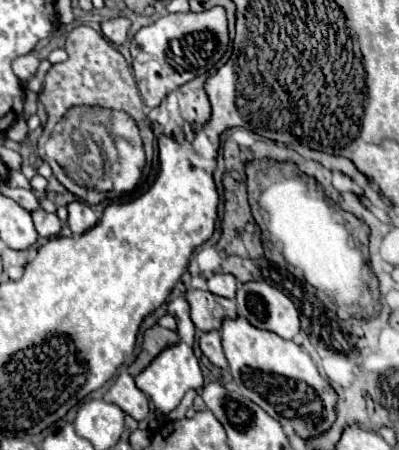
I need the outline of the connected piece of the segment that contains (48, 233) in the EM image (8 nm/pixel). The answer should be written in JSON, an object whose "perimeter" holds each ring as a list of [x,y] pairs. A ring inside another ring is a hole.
{"perimeter":[[[38,209],[32,213],[32,217],[34,217],[34,225],[40,237],[56,237],[62,229],[60,219],[54,213],[46,213],[44,209]]]}

